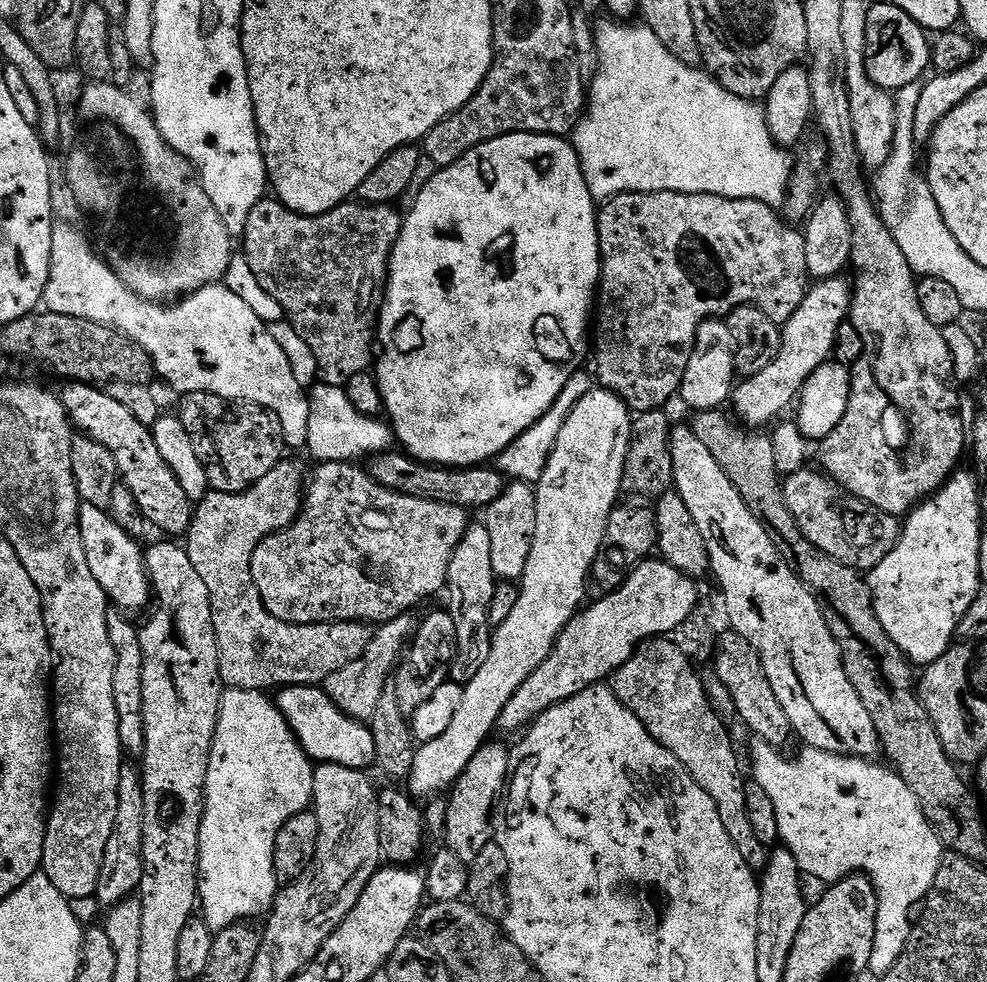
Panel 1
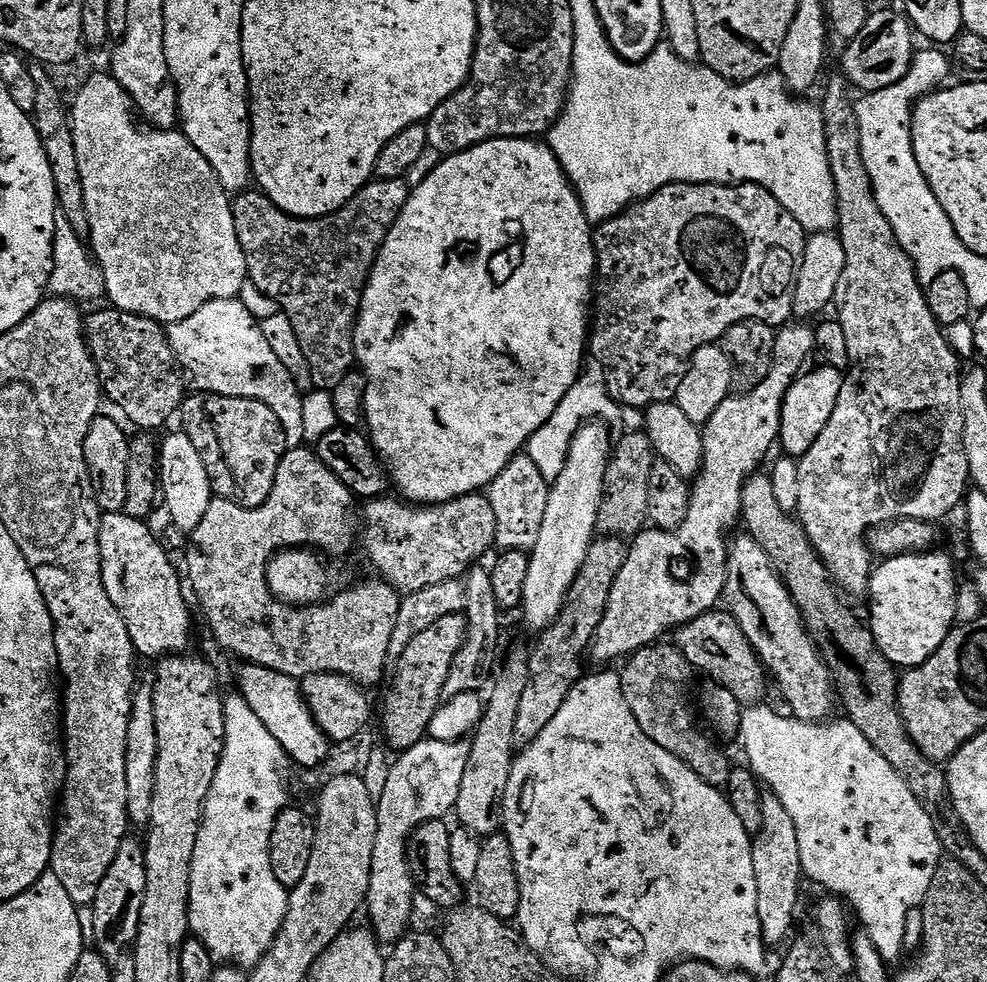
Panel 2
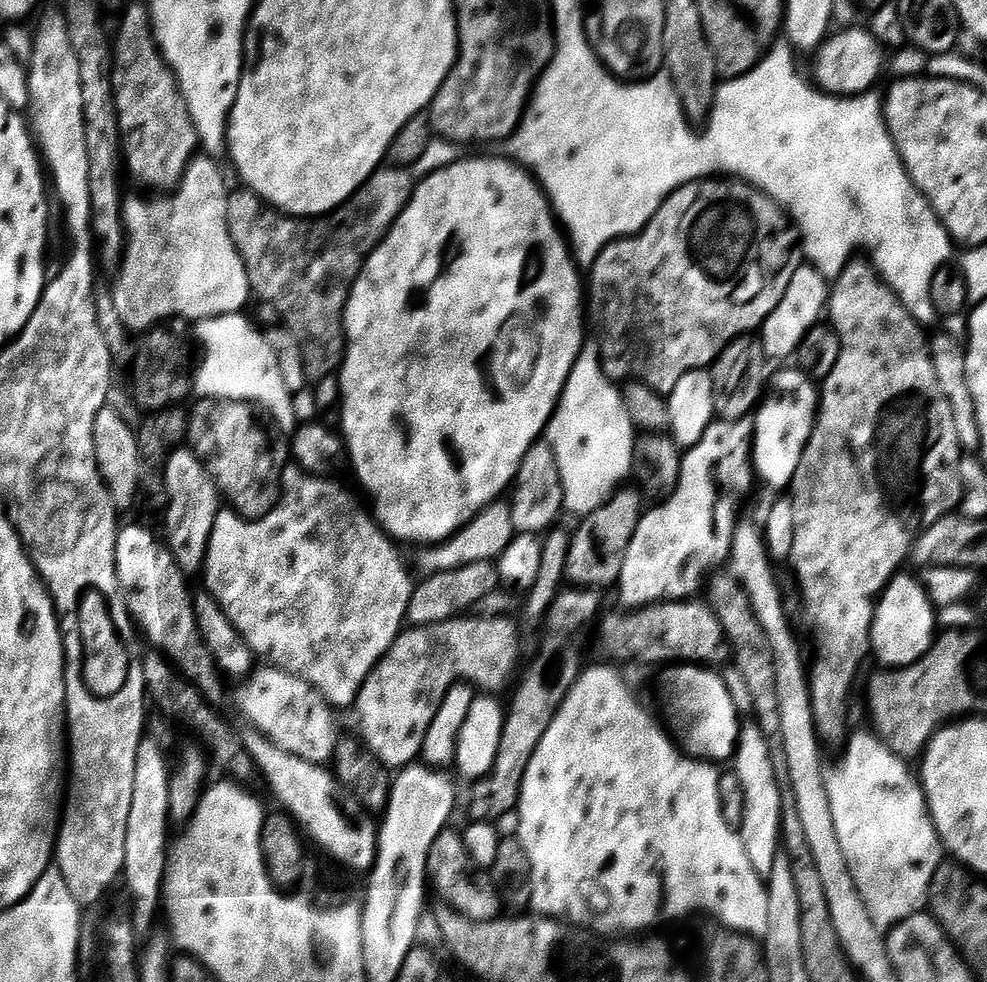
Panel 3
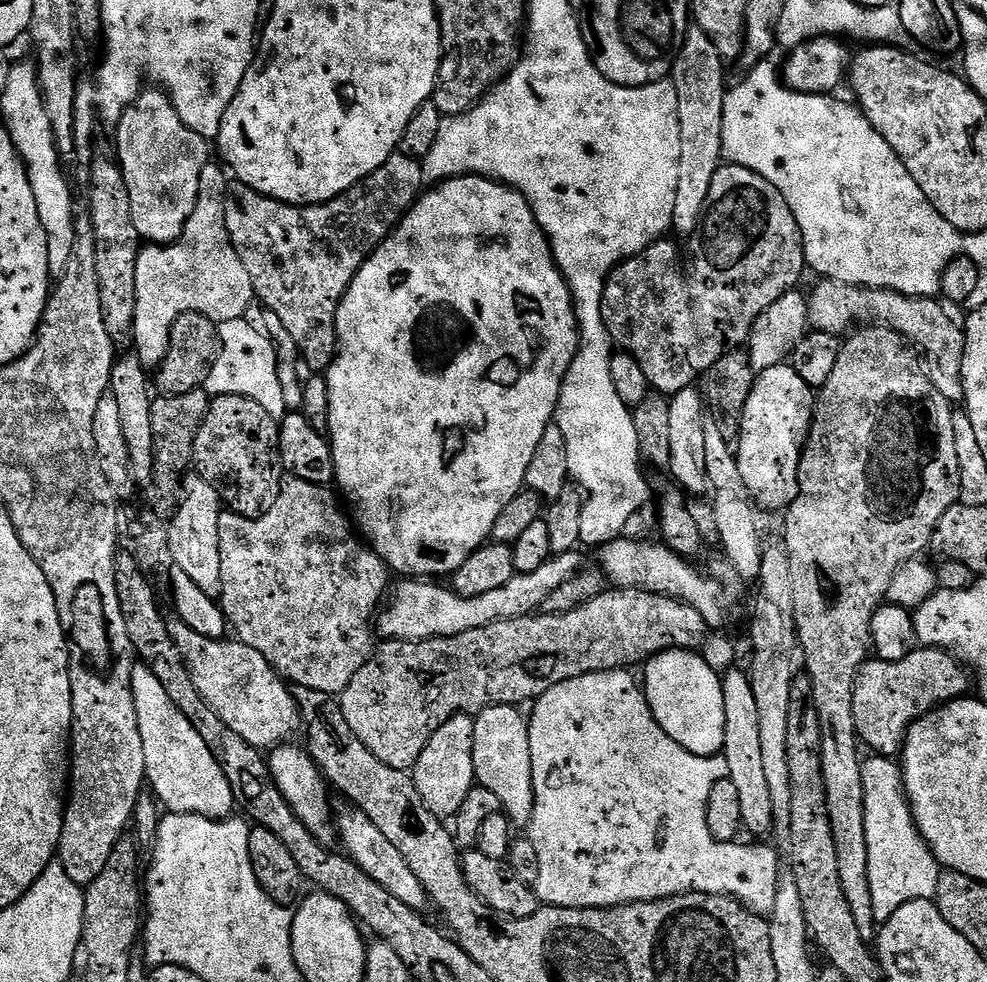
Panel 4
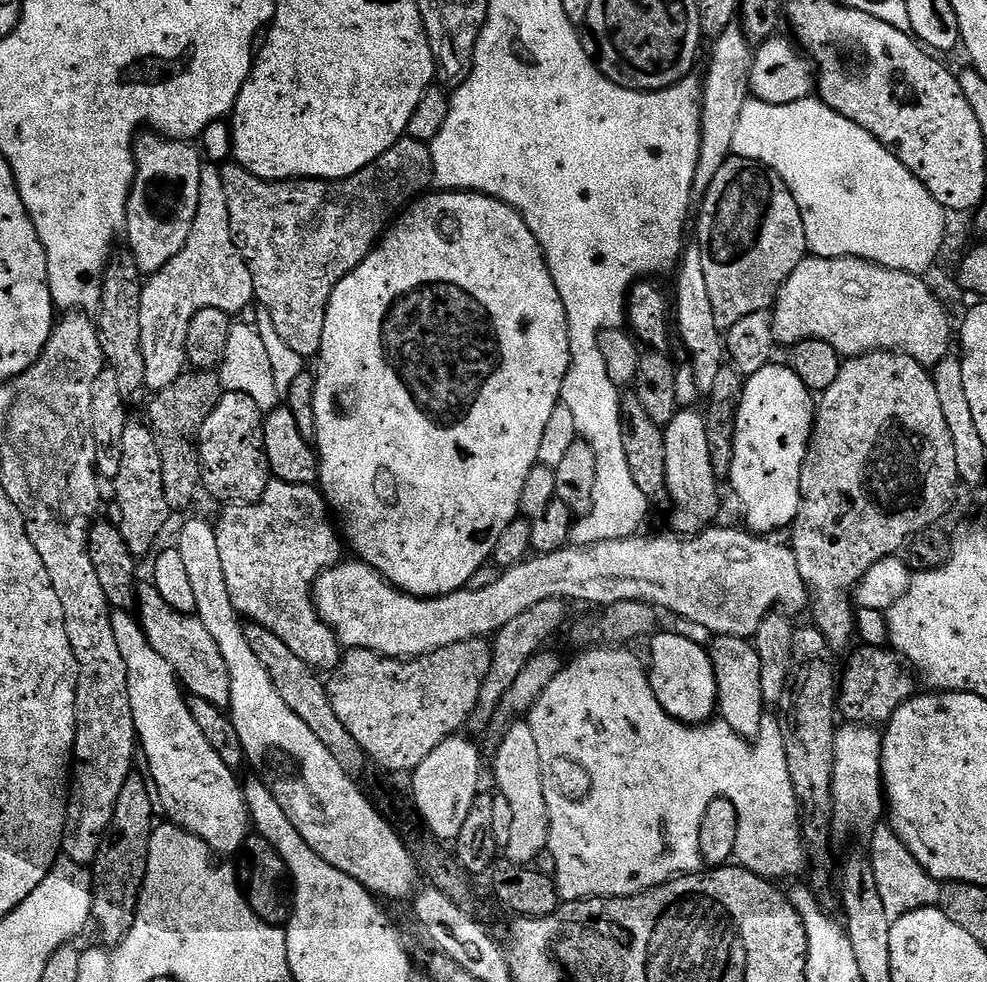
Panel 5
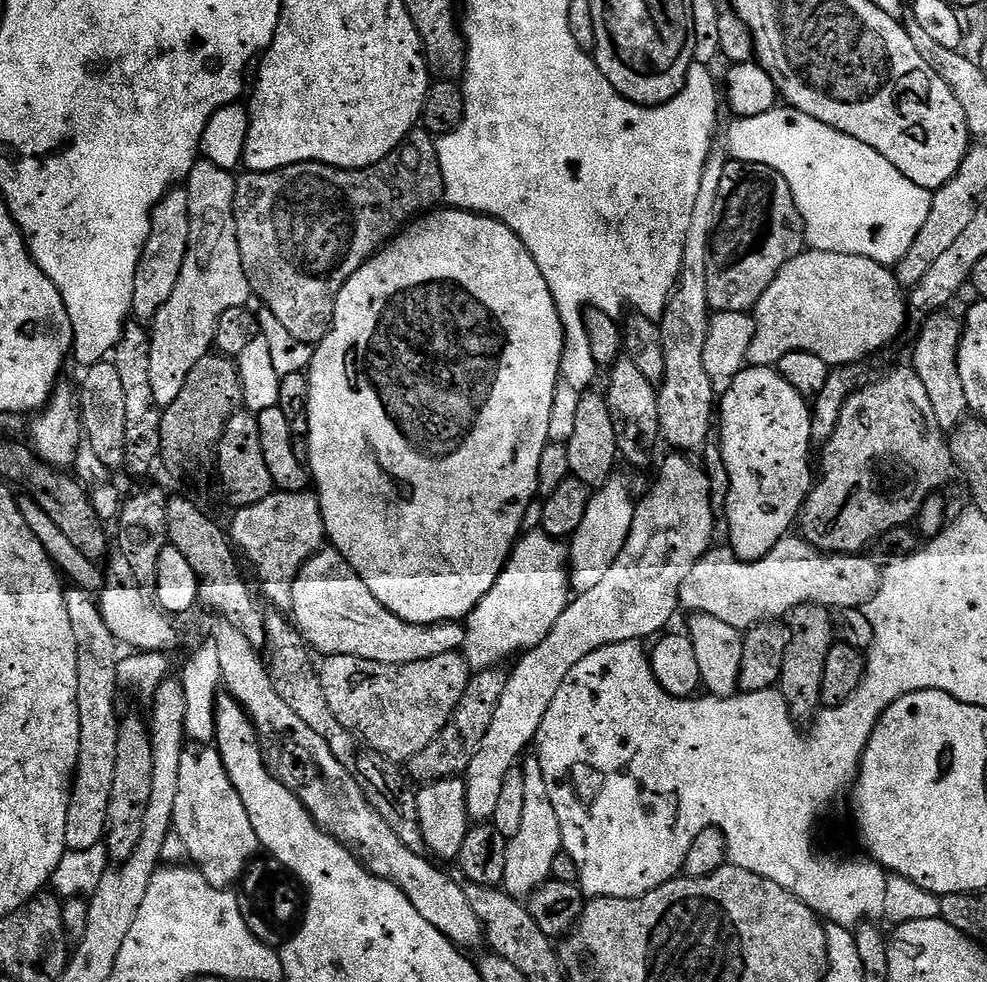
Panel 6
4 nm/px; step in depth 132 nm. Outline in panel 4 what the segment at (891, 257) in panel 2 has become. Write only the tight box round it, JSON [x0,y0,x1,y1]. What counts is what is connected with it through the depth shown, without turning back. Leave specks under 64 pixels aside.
[783,326,960,942]

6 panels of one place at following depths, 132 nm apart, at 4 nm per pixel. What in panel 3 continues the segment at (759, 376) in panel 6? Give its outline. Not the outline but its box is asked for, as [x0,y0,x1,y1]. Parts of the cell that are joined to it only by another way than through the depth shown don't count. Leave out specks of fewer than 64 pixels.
[752,368,820,489]

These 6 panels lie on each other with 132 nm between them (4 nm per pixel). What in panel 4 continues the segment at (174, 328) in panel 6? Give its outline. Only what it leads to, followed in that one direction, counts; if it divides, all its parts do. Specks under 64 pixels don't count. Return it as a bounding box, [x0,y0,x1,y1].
[130,162,254,370]

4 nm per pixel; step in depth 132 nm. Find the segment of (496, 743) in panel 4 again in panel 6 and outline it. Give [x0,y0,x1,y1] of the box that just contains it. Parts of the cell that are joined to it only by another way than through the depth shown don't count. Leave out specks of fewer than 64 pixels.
[502,759,562,898]

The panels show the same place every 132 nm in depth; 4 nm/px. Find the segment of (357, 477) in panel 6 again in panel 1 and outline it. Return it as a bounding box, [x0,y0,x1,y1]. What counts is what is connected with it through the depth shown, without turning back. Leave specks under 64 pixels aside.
[374,132,600,468]

